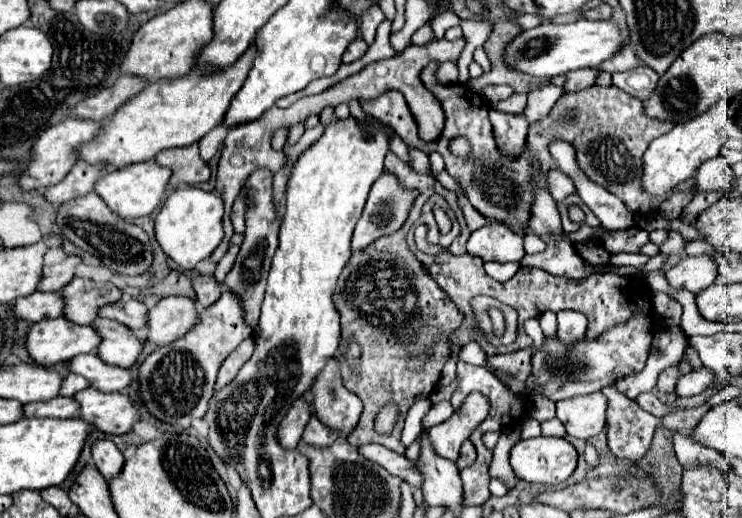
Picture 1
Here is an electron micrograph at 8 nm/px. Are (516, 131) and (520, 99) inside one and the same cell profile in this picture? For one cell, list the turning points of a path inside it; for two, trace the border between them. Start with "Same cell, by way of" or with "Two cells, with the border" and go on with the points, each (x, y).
Two cells, with the border (492, 106), (495, 110), (500, 110), (501, 112), (511, 112), (514, 114), (523, 113)

